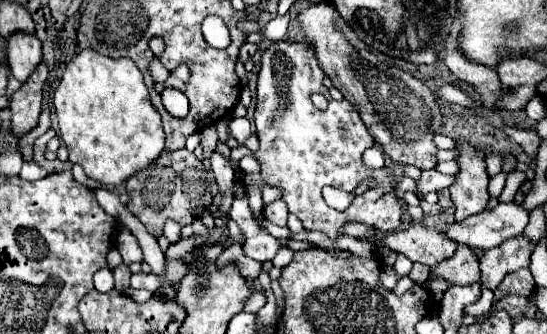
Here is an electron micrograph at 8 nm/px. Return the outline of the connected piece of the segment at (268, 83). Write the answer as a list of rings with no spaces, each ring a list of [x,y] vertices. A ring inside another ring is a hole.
[[[276,41],[270,47],[262,51],[260,57],[260,71],[258,71],[258,97],[256,97],[256,113],[254,113],[254,123],[256,123],[256,135],[260,139],[260,149],[256,159],[260,161],[262,167],[262,177],[266,179],[268,185],[276,185],[284,191],[284,201],[288,205],[288,211],[294,213],[302,223],[304,229],[308,231],[324,231],[328,237],[338,237],[338,229],[346,221],[358,221],[366,223],[370,227],[376,227],[378,231],[396,231],[402,223],[402,205],[398,203],[398,197],[394,193],[394,179],[390,169],[368,169],[362,163],[362,153],[364,149],[372,147],[374,139],[368,133],[366,125],[362,123],[358,111],[354,105],[346,99],[334,101],[328,93],[328,89],[322,85],[322,69],[314,57],[314,51],[308,43],[286,43],[286,41]],[[312,93],[322,93],[328,99],[328,109],[320,111],[312,105],[310,95]],[[340,129],[346,129],[346,135],[340,135]],[[372,179],[376,181],[374,189],[364,191],[362,195],[356,195],[352,205],[346,211],[336,211],[326,205],[322,199],[322,187],[338,187],[342,191],[354,191],[360,181]]]

